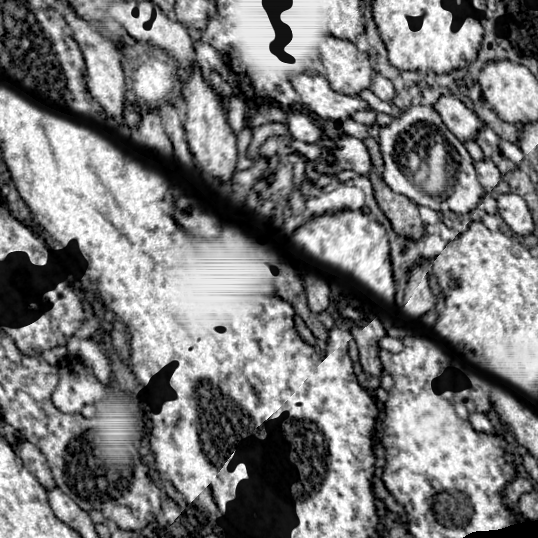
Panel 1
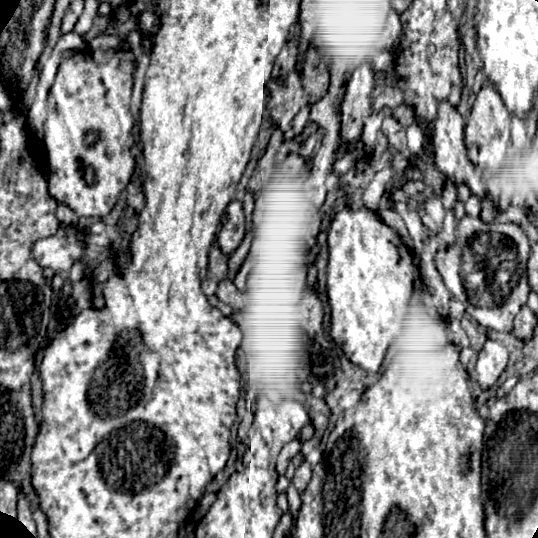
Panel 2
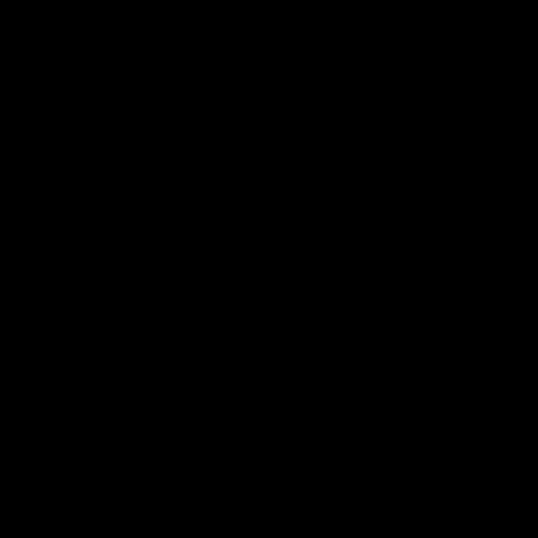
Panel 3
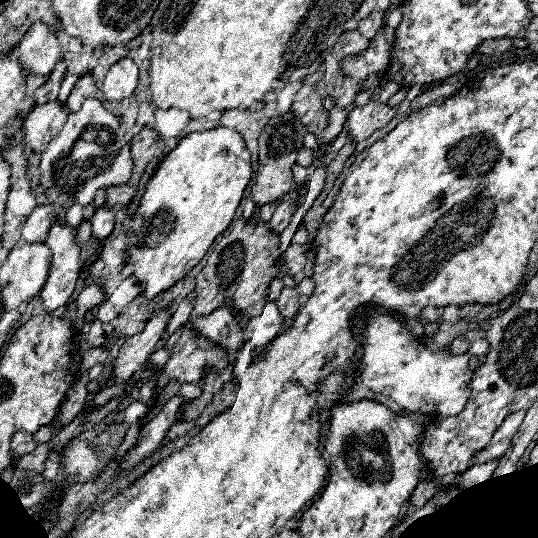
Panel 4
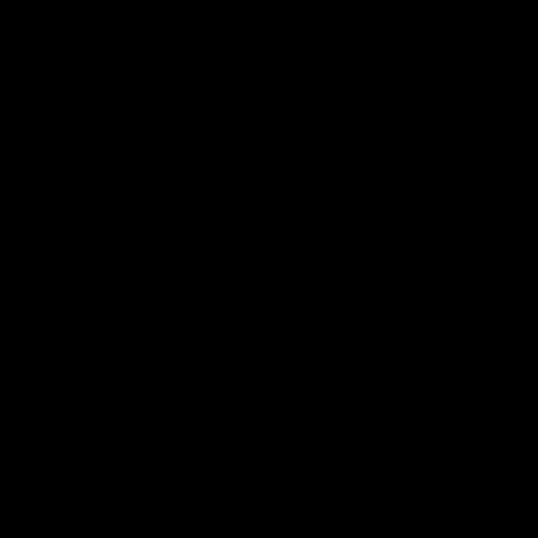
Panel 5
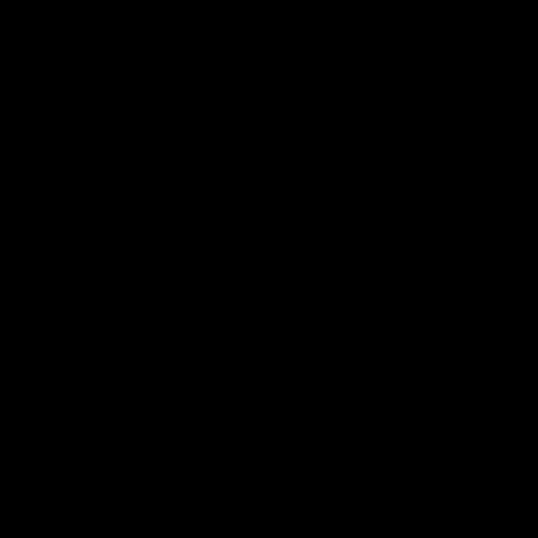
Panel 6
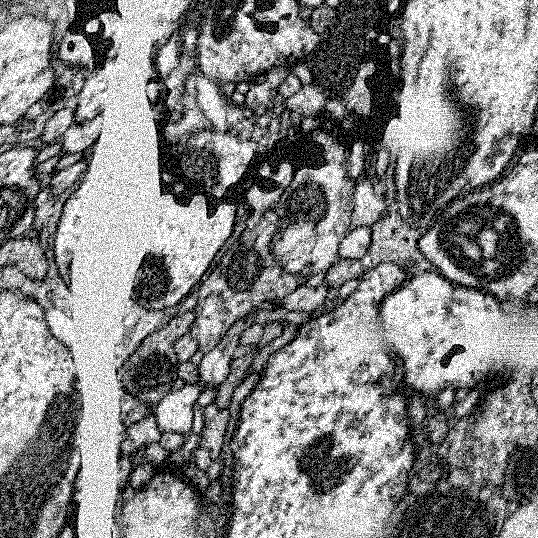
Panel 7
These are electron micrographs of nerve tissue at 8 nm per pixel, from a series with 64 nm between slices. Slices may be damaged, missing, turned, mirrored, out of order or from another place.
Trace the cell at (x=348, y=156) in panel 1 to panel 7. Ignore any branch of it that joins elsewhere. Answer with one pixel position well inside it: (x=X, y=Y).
(x=63, y=179)

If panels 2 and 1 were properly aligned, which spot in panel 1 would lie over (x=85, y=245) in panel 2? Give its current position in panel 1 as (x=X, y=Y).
(x=95, y=357)

